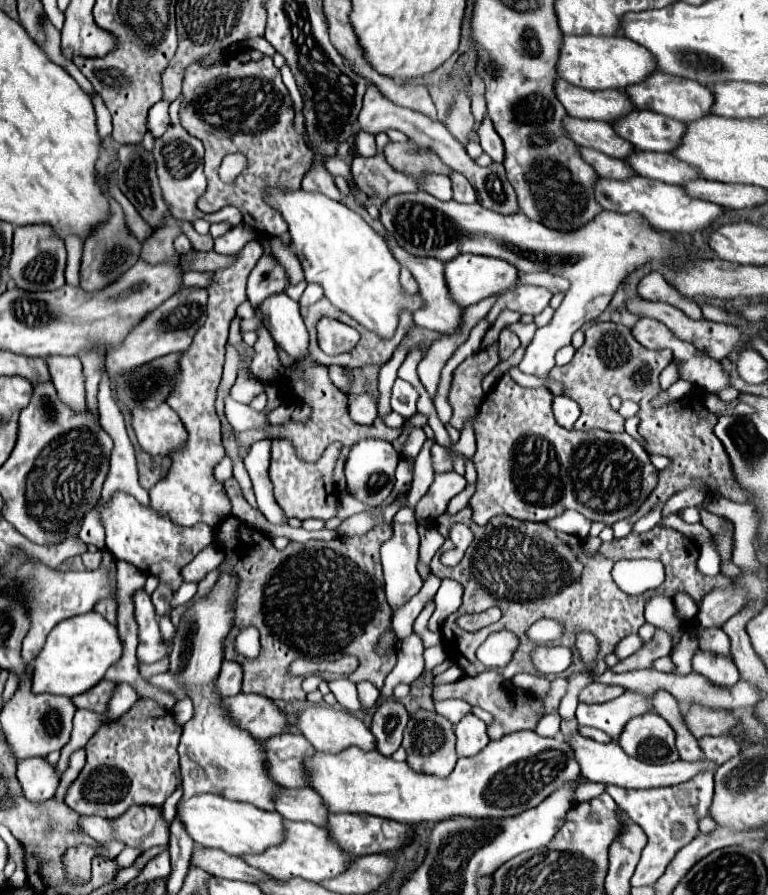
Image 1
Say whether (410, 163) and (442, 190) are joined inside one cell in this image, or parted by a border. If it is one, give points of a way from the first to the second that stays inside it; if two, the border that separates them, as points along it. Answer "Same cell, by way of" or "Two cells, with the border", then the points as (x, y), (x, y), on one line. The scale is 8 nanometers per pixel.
Two cells, with the border (420, 183), (421, 181), (423, 181), (425, 171), (429, 171), (429, 173), (435, 172), (438, 174), (448, 175)

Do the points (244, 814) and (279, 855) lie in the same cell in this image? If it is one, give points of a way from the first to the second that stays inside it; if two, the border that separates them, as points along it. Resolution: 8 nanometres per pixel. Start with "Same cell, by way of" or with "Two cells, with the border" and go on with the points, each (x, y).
Two cells, with the border (245, 859), (246, 856), (261, 854), (262, 852), (265, 852), (267, 849), (270, 849), (271, 847), (282, 845), (285, 842), (285, 820)

